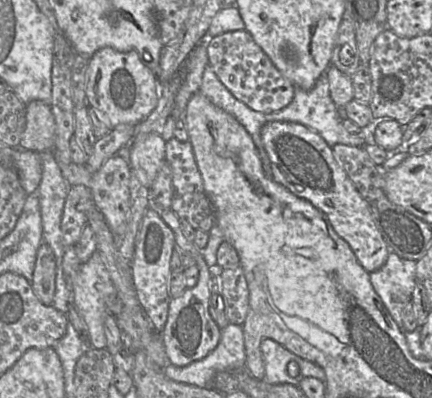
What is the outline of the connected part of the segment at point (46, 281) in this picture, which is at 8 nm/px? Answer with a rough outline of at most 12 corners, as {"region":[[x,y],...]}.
{"region":[[43,241],[31,286],[39,300],[53,305],[56,258]]}

